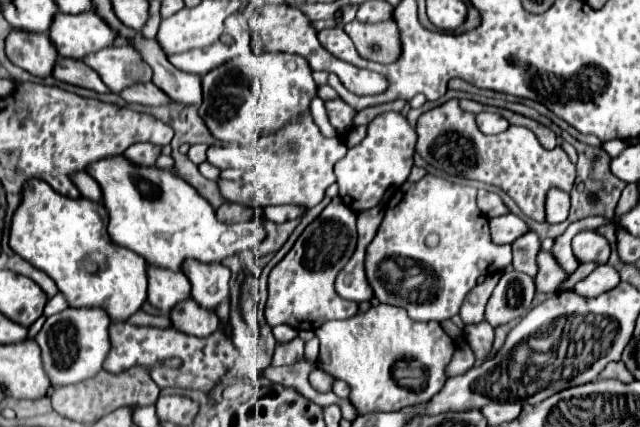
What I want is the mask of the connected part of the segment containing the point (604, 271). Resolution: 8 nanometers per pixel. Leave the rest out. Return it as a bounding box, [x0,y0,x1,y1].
[574,264,620,298]

